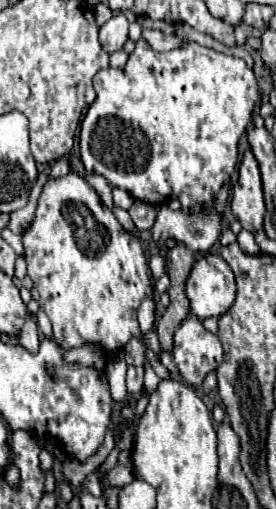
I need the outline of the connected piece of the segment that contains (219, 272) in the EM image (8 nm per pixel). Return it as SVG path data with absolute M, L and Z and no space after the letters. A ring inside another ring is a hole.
M218 254L202 256L186 282L190 310L198 318L222 316L236 298L236 282L232 268Z

